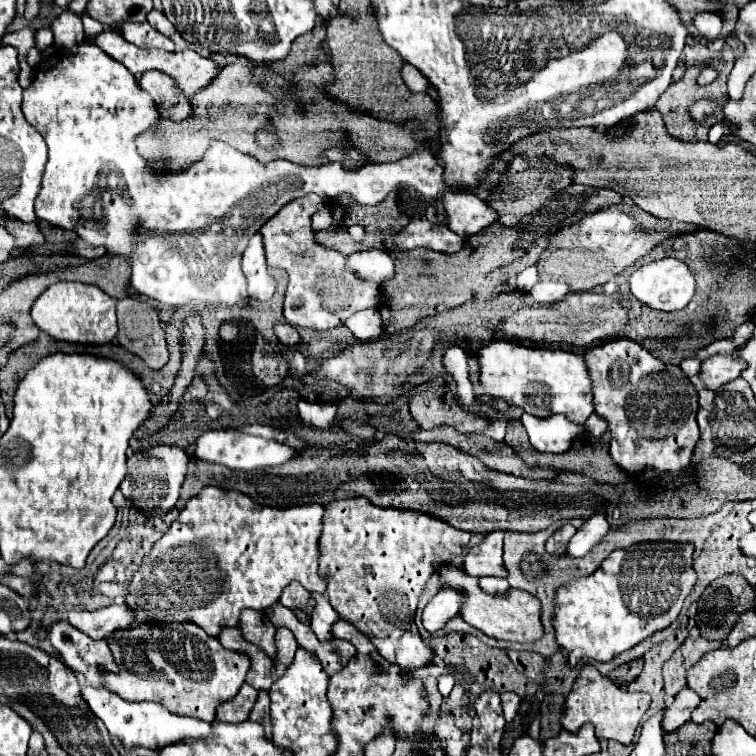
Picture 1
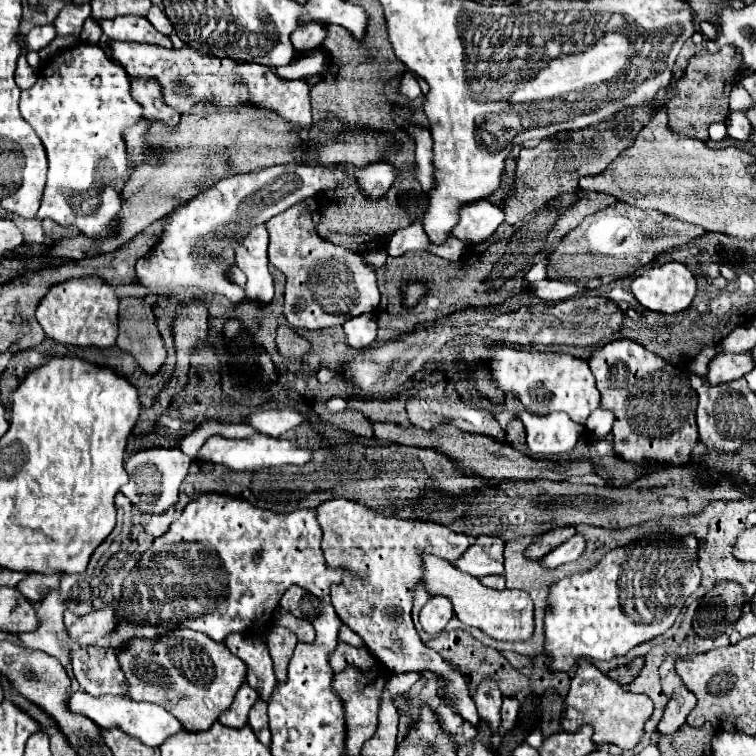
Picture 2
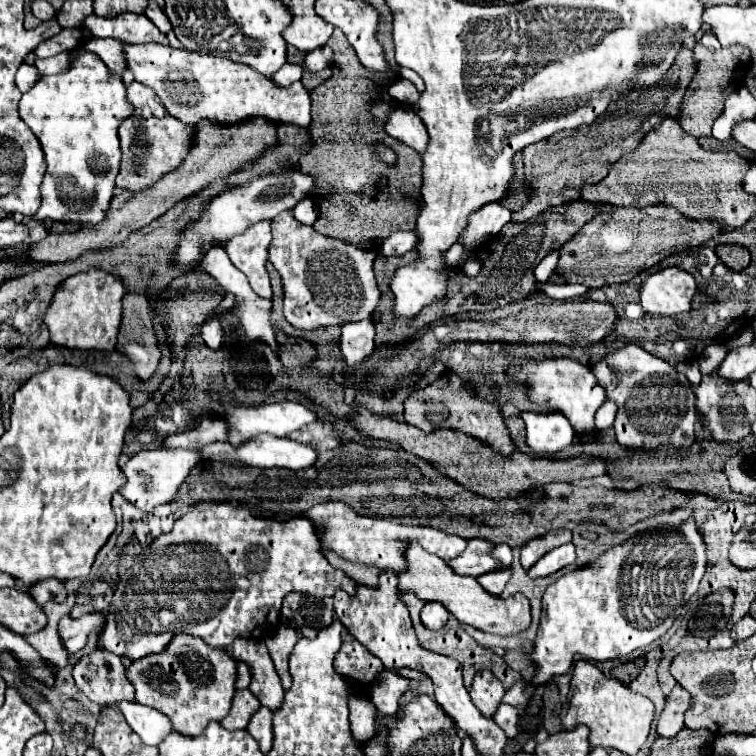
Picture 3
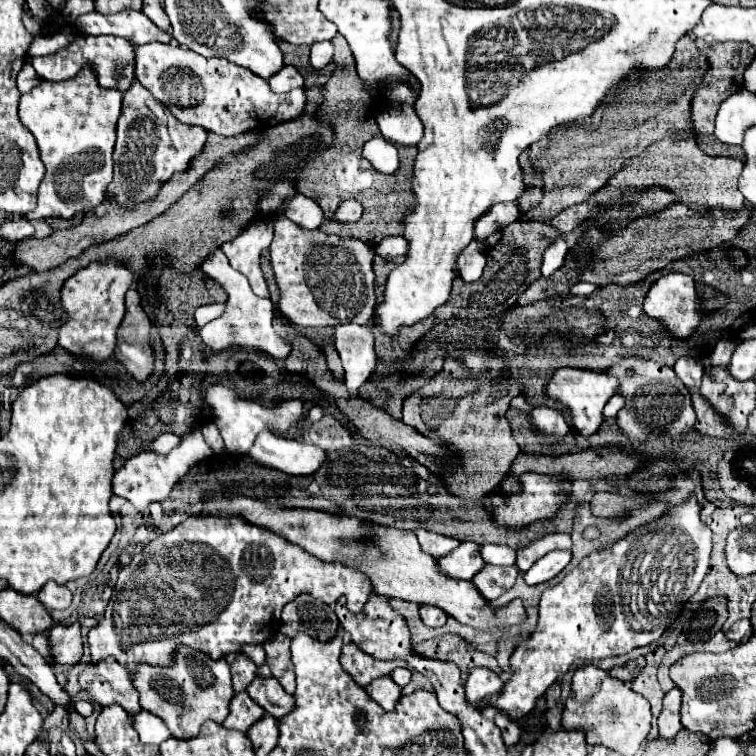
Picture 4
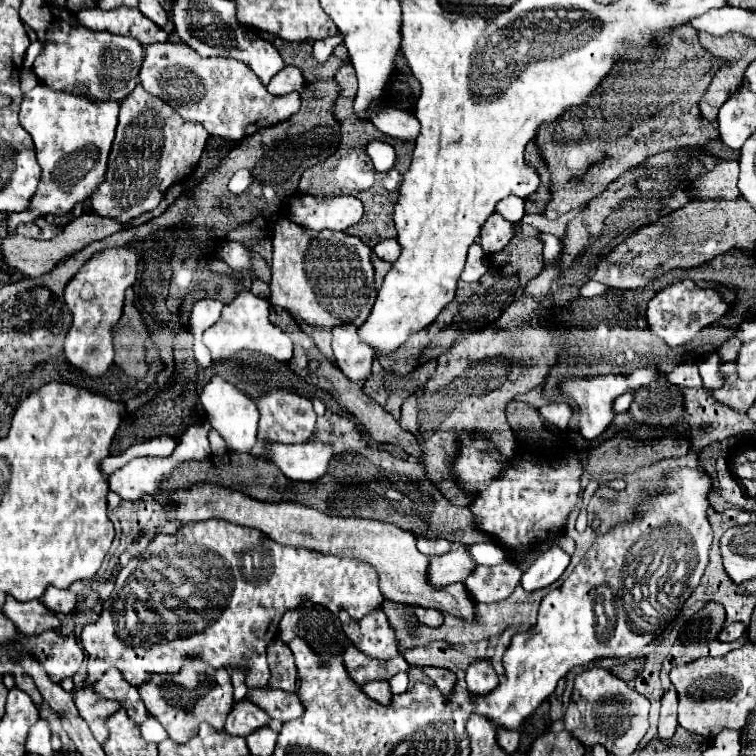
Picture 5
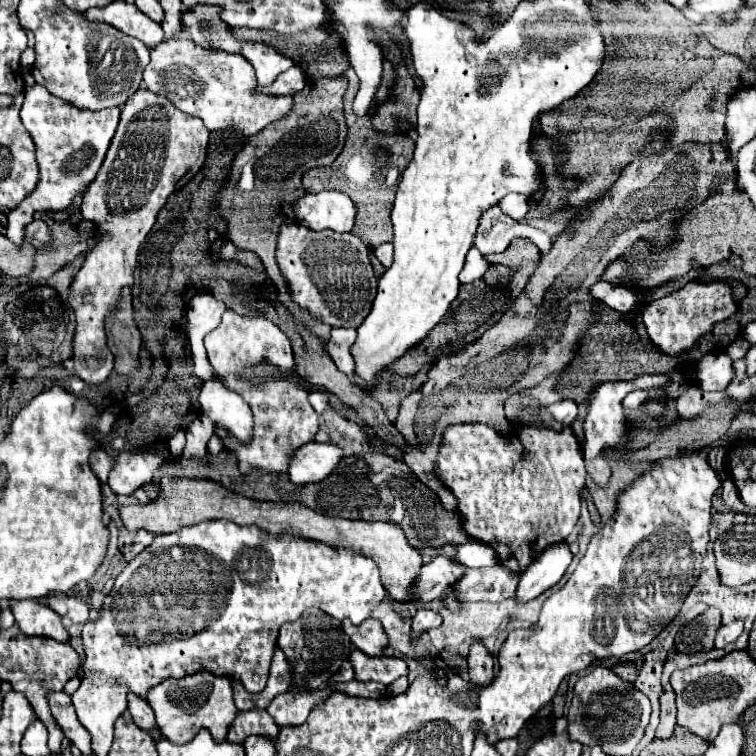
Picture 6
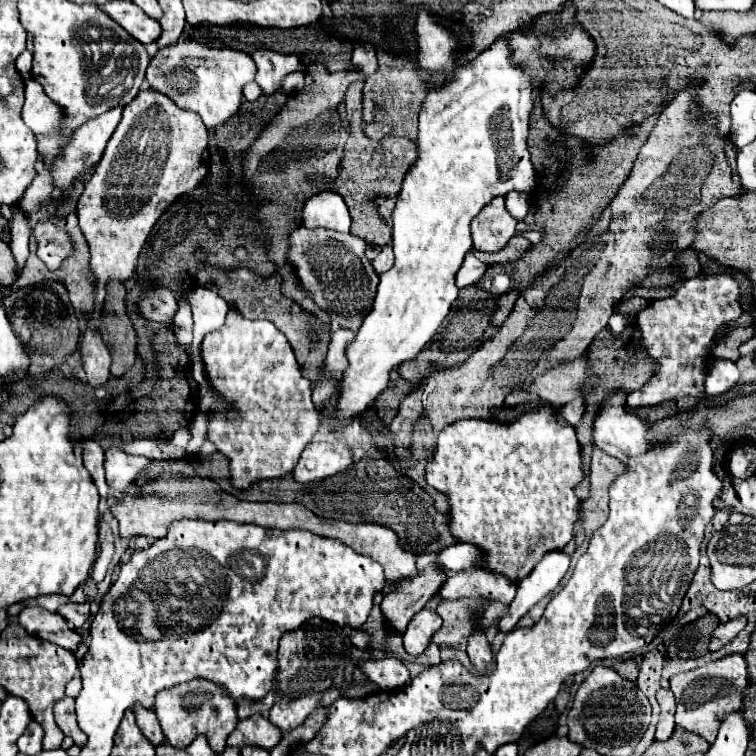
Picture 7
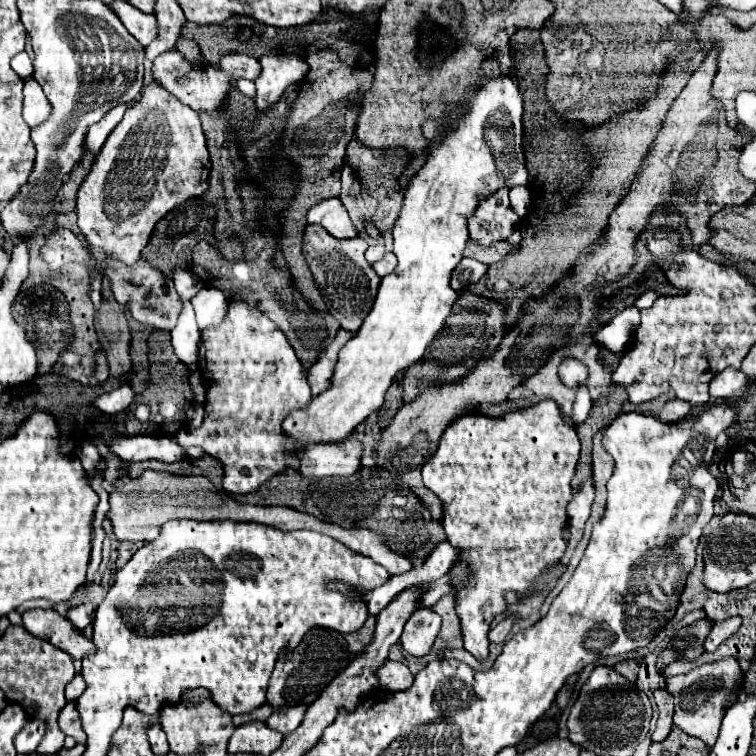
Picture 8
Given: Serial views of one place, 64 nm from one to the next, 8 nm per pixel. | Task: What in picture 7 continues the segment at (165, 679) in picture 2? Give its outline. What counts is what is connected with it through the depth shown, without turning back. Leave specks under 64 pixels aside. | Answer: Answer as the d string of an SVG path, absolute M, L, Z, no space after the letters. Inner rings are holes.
M194 678L190 682L172 686L170 690L160 690L154 700L154 712L160 720L166 742L170 742L176 748L184 748L198 734L206 734L210 746L214 750L222 750L226 746L228 734L238 724L234 700L228 698L228 694L226 694L226 690L222 690L222 686L214 686L214 682L206 682L204 678L200 678L200 680Z

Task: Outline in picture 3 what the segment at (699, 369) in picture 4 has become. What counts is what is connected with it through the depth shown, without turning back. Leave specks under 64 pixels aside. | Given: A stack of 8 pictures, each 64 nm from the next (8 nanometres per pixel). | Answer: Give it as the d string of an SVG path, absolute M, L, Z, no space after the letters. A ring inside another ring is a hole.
M681 362L676 365L676 370L685 374L692 385L698 385L701 382L702 375L697 362Z

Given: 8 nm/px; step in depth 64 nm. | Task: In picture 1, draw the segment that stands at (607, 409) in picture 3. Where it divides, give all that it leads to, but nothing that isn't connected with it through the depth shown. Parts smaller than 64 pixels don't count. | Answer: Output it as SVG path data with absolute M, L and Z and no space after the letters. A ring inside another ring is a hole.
M592 414L592 416L588 418L588 424L586 424L586 426L588 426L588 432L594 434L596 438L600 438L600 436L606 432L606 422L604 422L598 414Z

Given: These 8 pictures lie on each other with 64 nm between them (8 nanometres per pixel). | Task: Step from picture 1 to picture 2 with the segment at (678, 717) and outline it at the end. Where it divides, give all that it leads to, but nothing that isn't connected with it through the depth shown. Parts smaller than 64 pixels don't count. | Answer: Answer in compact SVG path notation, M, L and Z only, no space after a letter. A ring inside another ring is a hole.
M684 686L678 688L672 694L672 698L664 710L664 716L658 724L660 734L674 734L682 724L686 724L686 718L694 706L696 706L694 694L690 694L690 690L686 690Z

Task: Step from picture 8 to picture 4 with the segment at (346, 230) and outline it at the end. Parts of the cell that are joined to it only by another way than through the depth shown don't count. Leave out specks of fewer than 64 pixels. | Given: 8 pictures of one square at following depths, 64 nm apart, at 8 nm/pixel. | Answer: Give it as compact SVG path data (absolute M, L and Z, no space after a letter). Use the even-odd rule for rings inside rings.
M298 194L284 210L284 214L296 222L298 226L302 228L308 228L308 230L316 230L320 226L320 222L324 220L324 212L320 210L320 206L312 200L312 198L306 198L302 194ZM356 200L340 202L338 210L334 212L334 218L340 222L356 222L360 216L362 216L362 204Z

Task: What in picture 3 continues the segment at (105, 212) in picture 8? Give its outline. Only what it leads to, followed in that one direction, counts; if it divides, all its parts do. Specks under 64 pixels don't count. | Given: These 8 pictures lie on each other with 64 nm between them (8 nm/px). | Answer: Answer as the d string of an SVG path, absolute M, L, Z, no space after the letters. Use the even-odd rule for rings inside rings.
M136 80L128 86L128 100L134 106L134 114L126 122L122 122L118 130L122 146L122 164L120 174L116 176L116 184L120 188L138 190L146 188L146 184L156 182L162 174L174 170L182 162L190 146L192 128L168 114L164 106L158 102L160 98L154 94L154 90ZM92 270L86 274L74 274L62 282L46 308L44 322L50 330L52 344L66 346L66 348L80 348L80 350L102 350L110 352L116 348L116 336L122 316L122 296L126 288L106 276L104 282L100 282L100 272Z

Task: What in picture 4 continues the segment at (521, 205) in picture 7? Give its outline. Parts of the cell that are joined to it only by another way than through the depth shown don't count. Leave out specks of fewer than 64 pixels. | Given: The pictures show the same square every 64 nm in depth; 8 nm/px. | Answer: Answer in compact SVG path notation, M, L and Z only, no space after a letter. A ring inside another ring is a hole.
M516 200L494 204L482 218L478 218L478 222L474 222L474 240L484 244L490 234L506 228L508 224L512 224L518 218L520 218L520 212L518 212Z

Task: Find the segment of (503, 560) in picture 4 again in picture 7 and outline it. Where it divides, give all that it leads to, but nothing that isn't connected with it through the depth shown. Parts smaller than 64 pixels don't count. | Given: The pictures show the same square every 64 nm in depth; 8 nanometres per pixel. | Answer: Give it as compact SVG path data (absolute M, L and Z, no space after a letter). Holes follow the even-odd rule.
M458 542L440 552L438 564L448 574L458 574L462 570L472 570L476 558L478 558L478 550L474 550L474 546L466 546L464 542Z

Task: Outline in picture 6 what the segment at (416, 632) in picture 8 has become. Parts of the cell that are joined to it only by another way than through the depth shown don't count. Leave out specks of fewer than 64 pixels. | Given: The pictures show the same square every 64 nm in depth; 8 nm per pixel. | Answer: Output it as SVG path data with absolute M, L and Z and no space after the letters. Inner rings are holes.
M420 608L414 618L412 618L412 628L416 632L424 632L424 630L430 630L430 628L438 628L442 624L442 616L434 610L428 610L428 608Z

